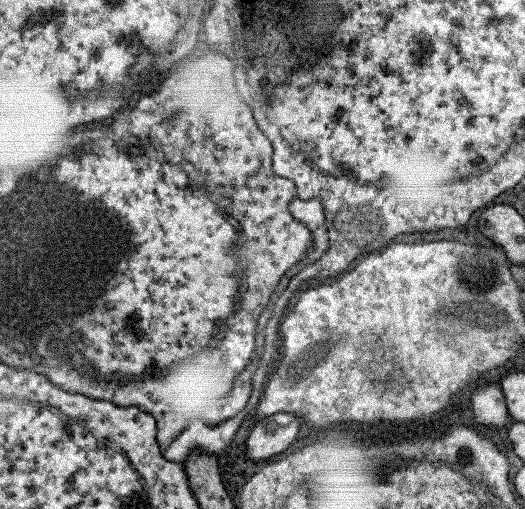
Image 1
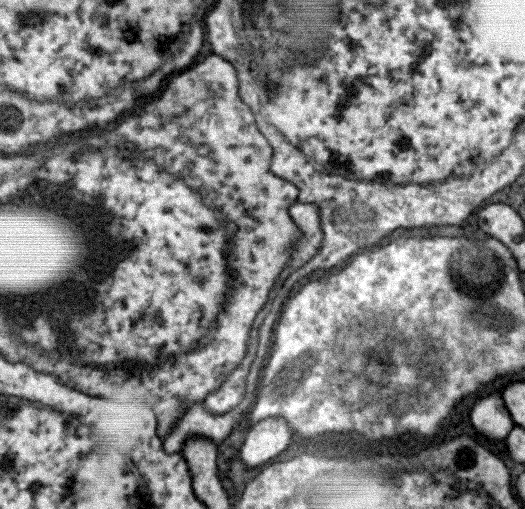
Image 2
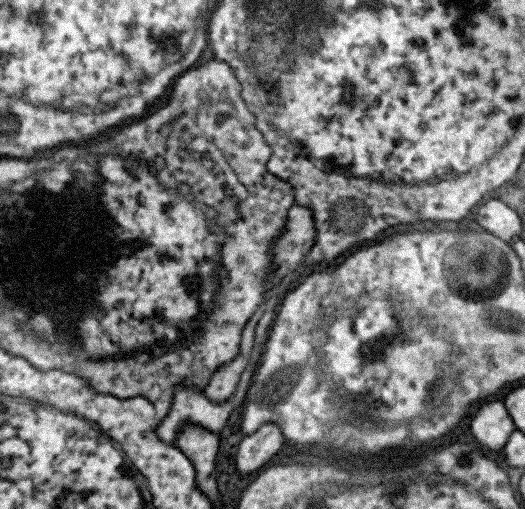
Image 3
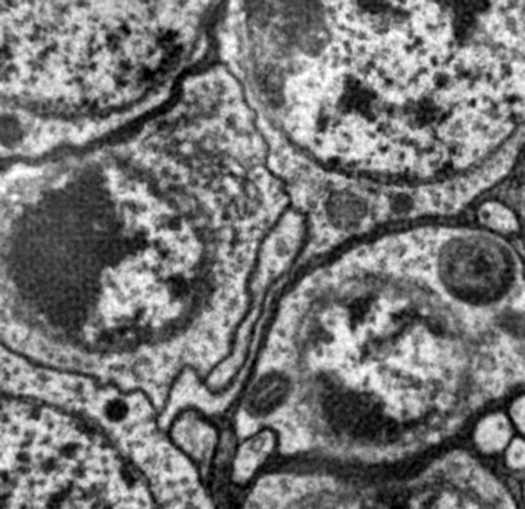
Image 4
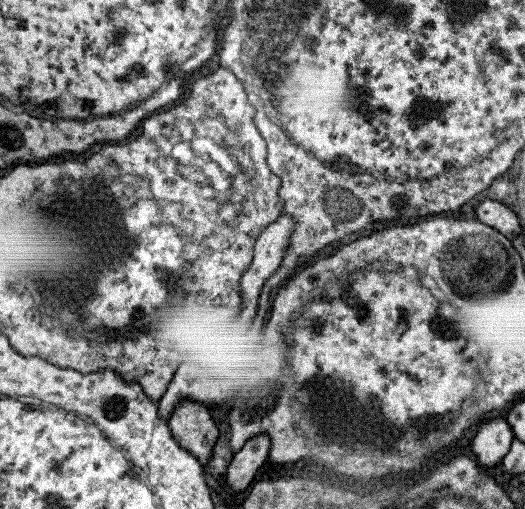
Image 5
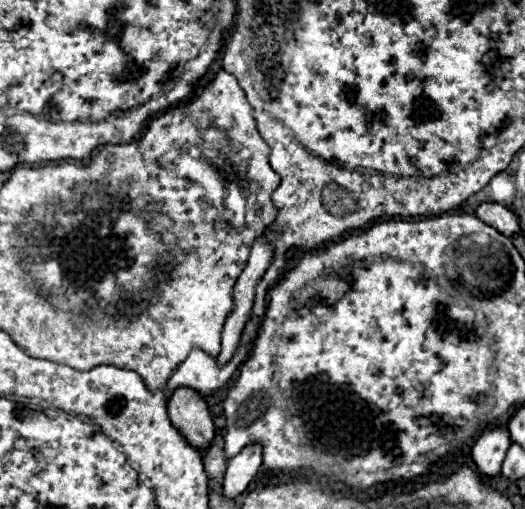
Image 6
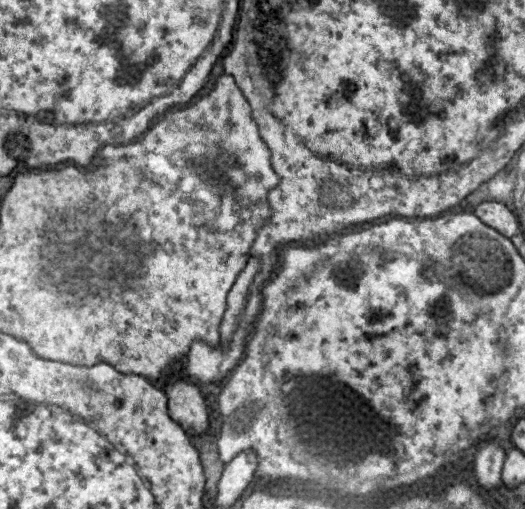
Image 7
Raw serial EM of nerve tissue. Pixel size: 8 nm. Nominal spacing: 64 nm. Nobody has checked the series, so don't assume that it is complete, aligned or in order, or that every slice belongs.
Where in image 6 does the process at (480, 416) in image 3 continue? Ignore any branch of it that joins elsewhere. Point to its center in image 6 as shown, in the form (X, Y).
(489, 451)

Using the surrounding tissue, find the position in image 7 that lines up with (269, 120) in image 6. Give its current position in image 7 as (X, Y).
(269, 120)

